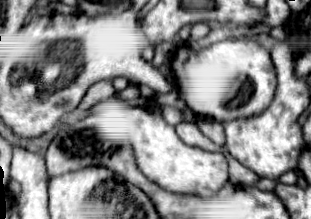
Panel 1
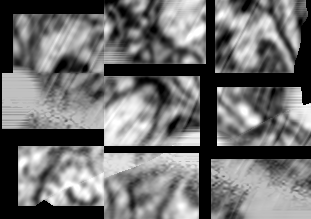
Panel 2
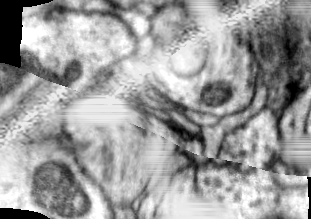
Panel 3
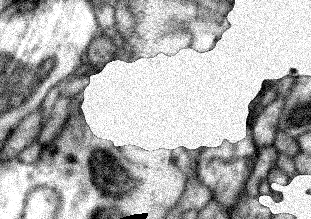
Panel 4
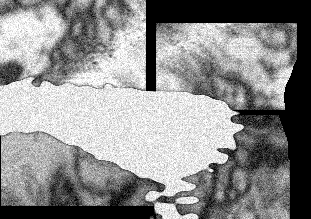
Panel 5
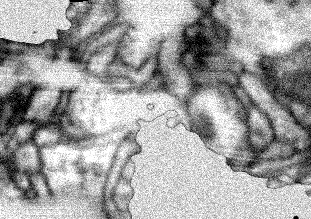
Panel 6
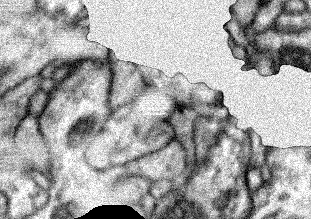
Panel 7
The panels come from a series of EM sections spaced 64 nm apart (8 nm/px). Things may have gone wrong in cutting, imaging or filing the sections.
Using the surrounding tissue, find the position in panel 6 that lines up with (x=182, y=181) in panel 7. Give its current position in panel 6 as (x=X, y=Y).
(x=111, y=206)

